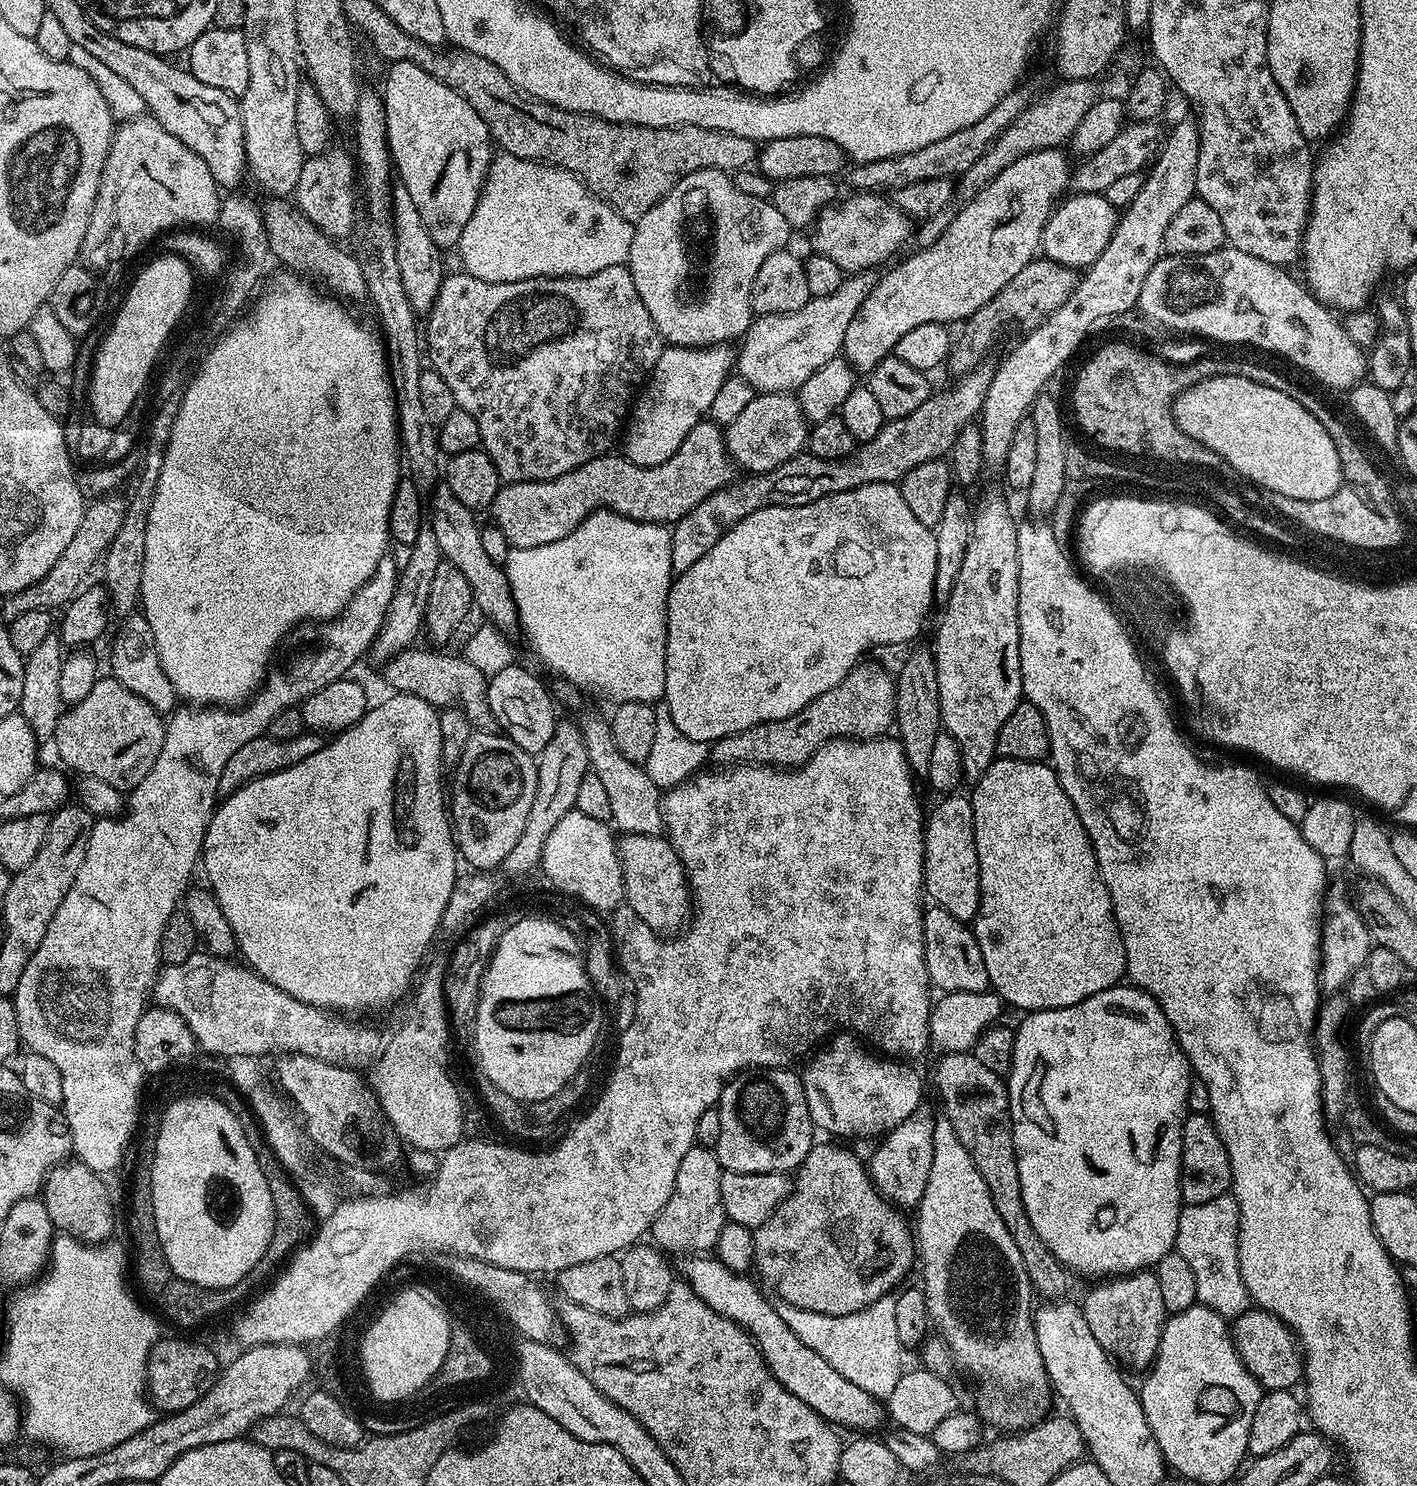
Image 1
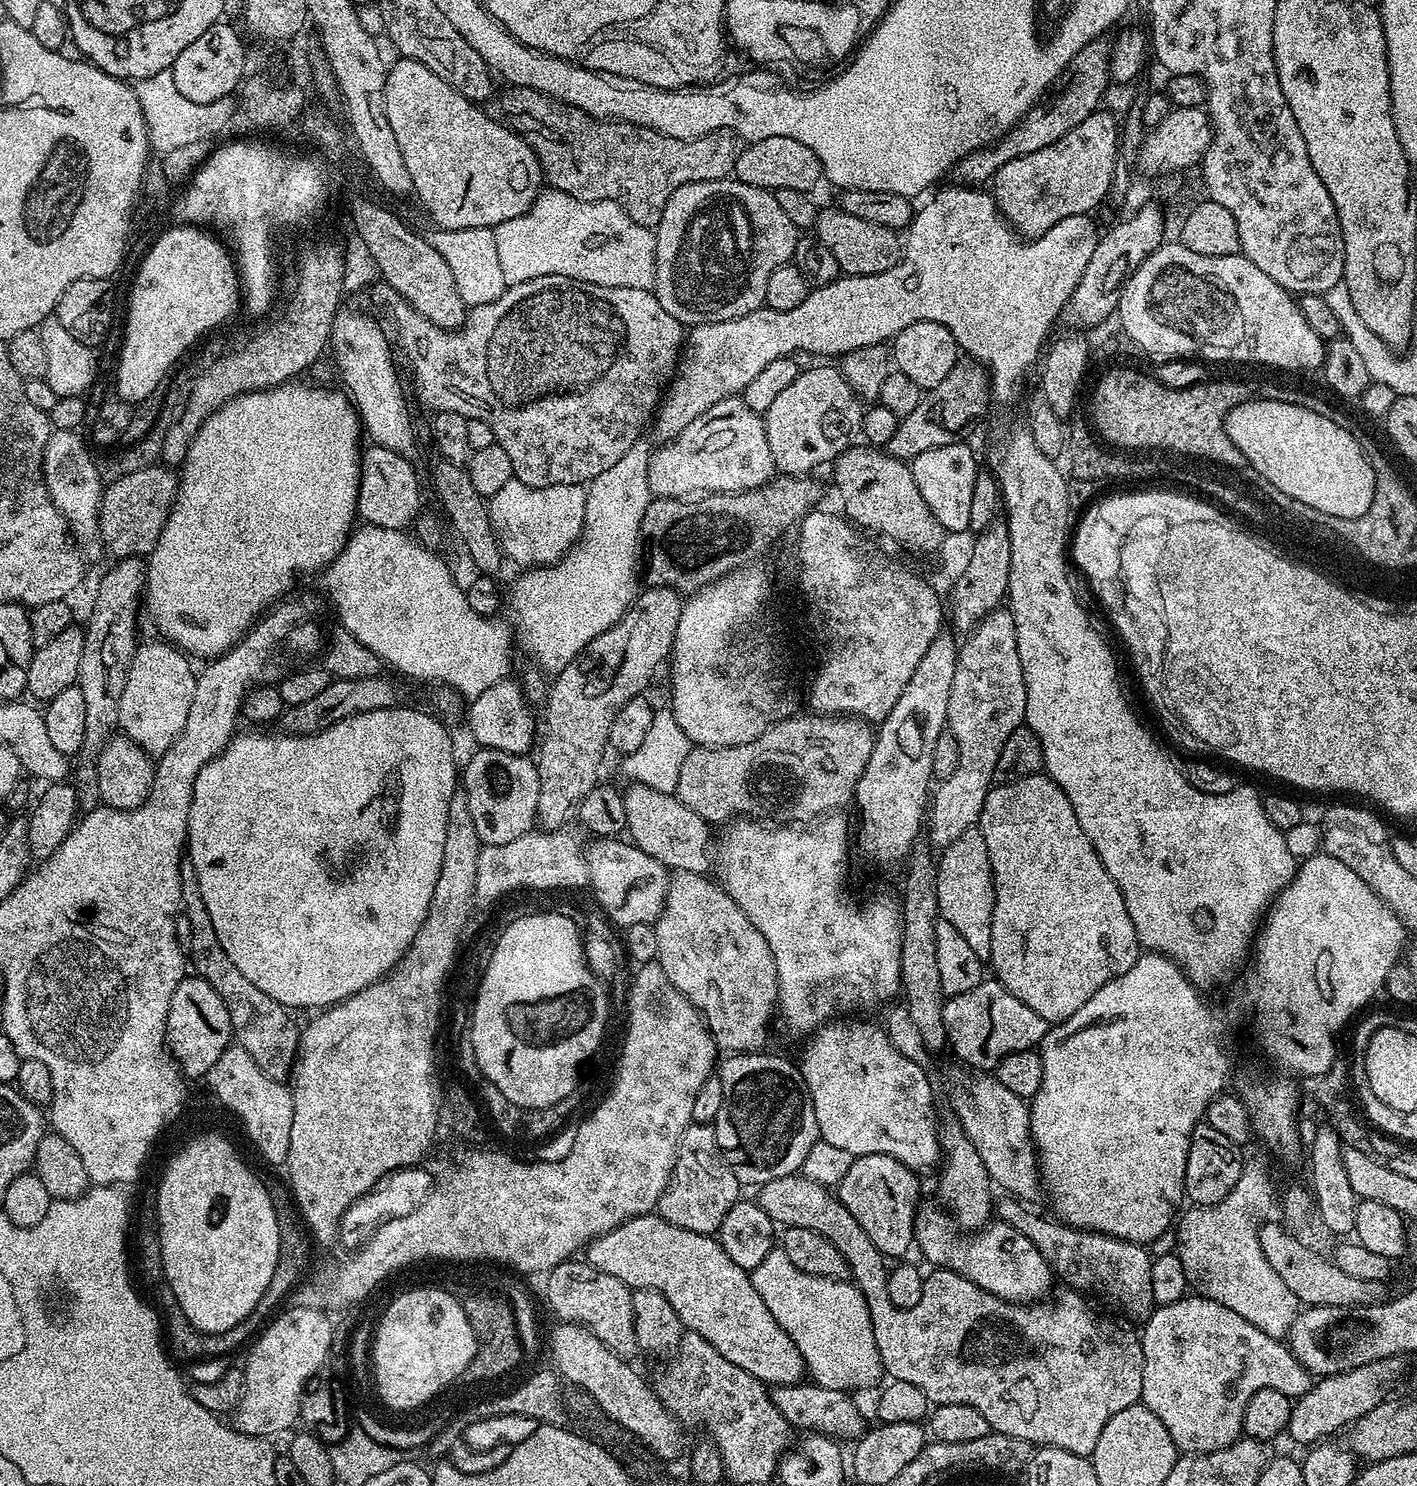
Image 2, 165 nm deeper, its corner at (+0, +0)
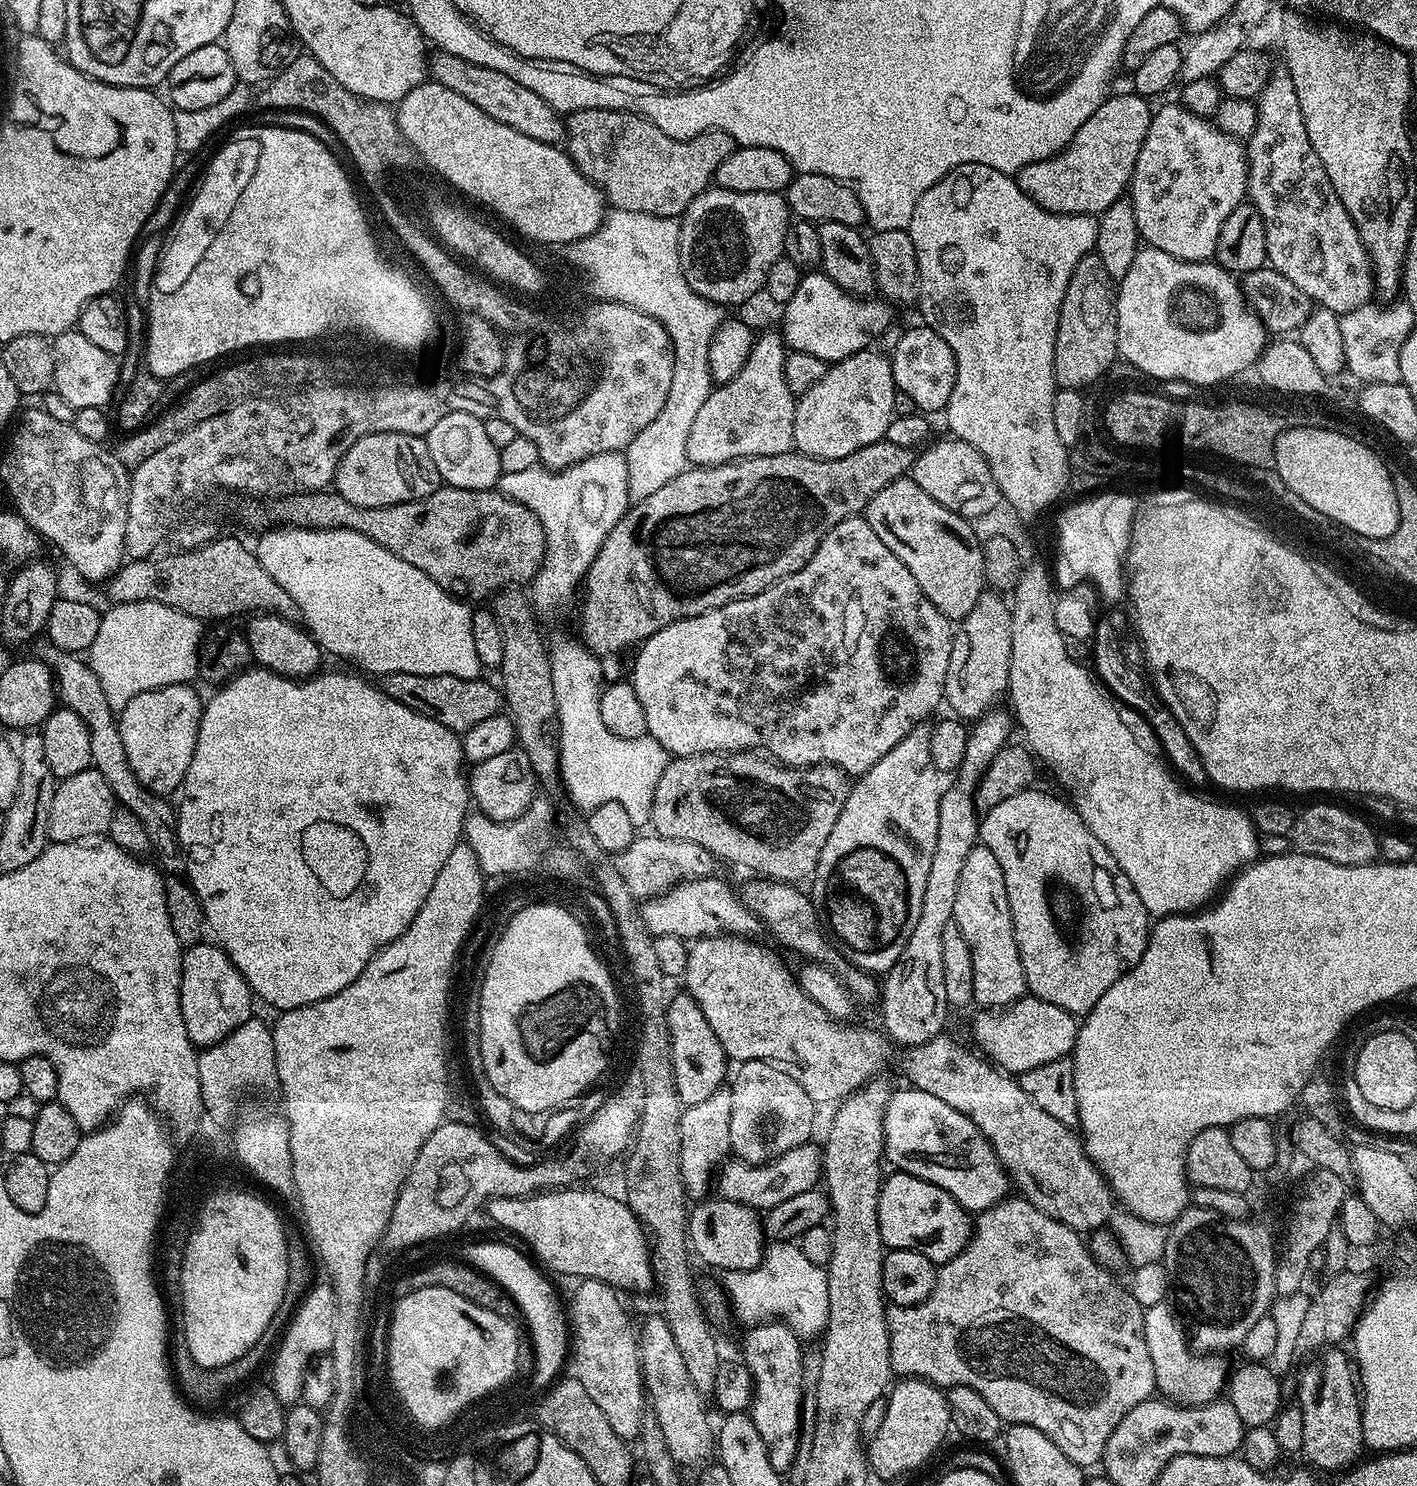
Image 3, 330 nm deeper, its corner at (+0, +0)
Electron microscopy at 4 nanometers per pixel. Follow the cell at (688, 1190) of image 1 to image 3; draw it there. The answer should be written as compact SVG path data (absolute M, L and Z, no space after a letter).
M725 1086L714 1090L706 1102L687 1105L680 1114L680 1129L682 1130L682 1150L680 1151L680 1173L684 1190L692 1198L704 1198L709 1195L708 1187L712 1188L718 1169L725 1163L726 1157L732 1151L730 1142L730 1094L731 1087Z

